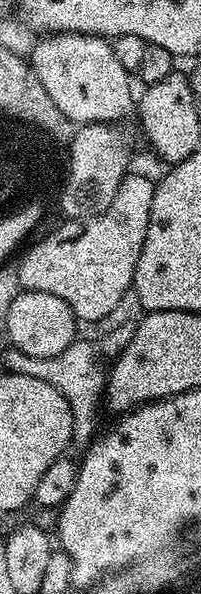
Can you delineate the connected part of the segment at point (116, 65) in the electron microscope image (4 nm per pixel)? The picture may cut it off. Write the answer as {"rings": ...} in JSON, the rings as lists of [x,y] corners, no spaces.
{"rings":[[[56,33],[37,38],[28,62],[38,74],[42,89],[48,91],[52,105],[60,109],[67,122],[78,125],[105,125],[131,116],[136,101],[130,98],[131,74],[114,54],[107,38],[87,33]]]}

